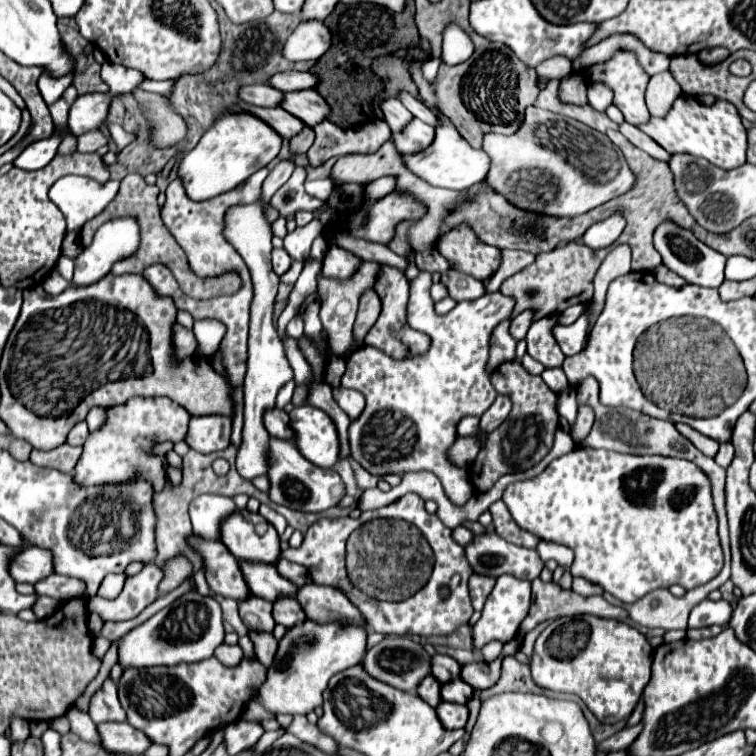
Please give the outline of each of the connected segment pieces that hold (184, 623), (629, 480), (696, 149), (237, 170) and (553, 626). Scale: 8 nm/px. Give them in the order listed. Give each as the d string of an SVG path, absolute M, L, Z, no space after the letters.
M186 593L172 605L158 611L154 617L134 627L118 641L118 663L124 669L130 667L156 667L196 663L214 655L214 649L224 643L222 609L214 597L202 597L198 593Z
M572 449L554 459L540 475L508 485L502 499L520 529L574 551L572 577L600 585L622 603L634 603L646 593L670 585L682 585L686 591L694 589L722 569L710 481L690 461L660 455L622 455L606 449Z
M682 95L676 99L670 113L664 117L674 127L674 139L664 141L668 153L690 153L696 157L708 159L720 169L736 169L746 163L746 129L740 121L738 109L732 103L716 101L712 107L706 107L696 101L692 95Z
M226 115L218 119L200 143L182 157L178 177L182 179L184 191L192 201L206 201L232 191L252 173L266 167L278 155L280 145L280 135L274 135L274 131L270 131L270 127L266 127L260 119L254 119L254 115Z
M594 615L560 617L552 621L536 639L534 655L530 661L532 679L538 687L578 695L602 723L616 723L620 719L630 717L630 713L634 711L636 703L642 697L644 687L650 681L650 667L652 667L652 647L640 631L616 619L600 619Z

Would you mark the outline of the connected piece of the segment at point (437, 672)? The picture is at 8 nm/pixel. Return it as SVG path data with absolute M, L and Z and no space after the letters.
M434 655L430 659L430 675L434 679L438 679L440 683L446 683L450 679L456 679L458 677L458 671L460 671L458 661L454 661L448 655Z

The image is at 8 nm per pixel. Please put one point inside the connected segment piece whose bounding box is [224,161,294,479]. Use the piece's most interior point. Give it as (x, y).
(247, 228)

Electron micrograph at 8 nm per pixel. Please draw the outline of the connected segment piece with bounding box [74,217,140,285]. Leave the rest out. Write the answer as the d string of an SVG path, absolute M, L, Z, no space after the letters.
M116 217L116 219L102 223L98 227L98 231L94 233L92 243L86 249L82 249L82 253L74 261L76 263L74 283L76 285L90 285L90 283L102 279L104 275L110 273L112 265L118 259L128 259L130 255L134 255L138 251L138 245L140 245L140 227L134 217Z

